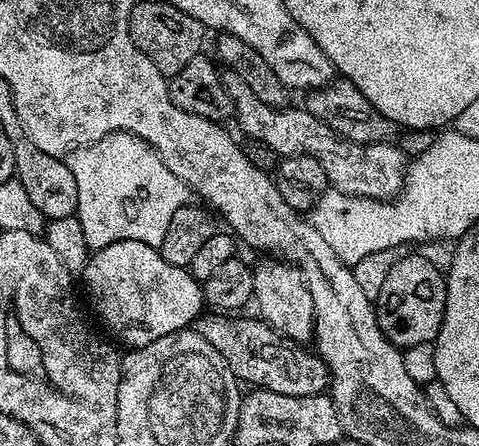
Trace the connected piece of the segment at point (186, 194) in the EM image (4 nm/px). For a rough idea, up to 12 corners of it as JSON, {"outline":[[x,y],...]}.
{"outline":[[114,131],[67,156],[89,248],[159,248],[193,202],[152,187],[154,151]]}

